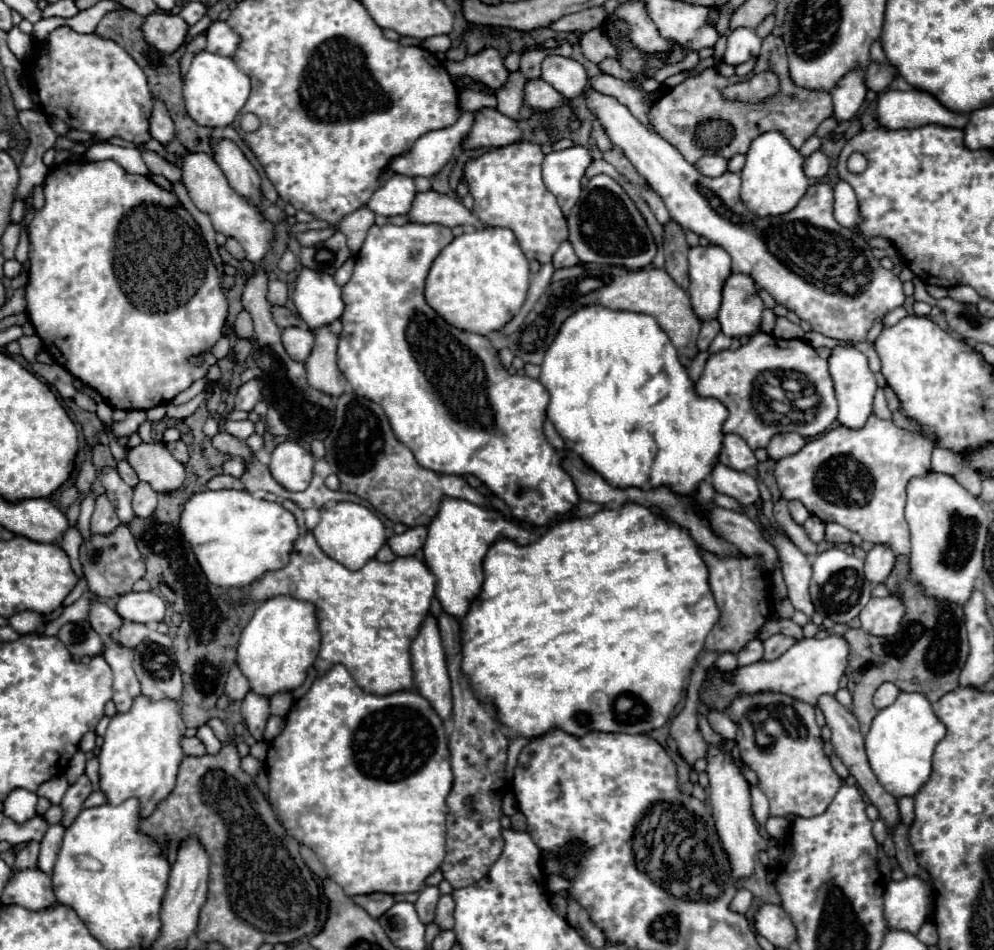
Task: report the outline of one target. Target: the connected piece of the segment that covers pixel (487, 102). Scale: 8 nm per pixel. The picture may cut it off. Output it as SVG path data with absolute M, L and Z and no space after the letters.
M462 89L459 93L459 106L461 113L467 111L475 112L484 107L495 109L497 107L497 99L495 95Z

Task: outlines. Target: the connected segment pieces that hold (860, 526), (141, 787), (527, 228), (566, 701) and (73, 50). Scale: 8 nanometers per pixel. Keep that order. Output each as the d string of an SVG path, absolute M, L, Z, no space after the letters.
M871 414L859 430L837 426L835 430L809 440L797 454L781 458L775 468L775 480L785 500L801 500L805 508L825 524L837 522L851 532L857 532L865 542L887 544L895 554L909 554L909 528L903 518L905 486L913 476L923 476L931 470L931 450L933 442L925 436L897 428L893 422Z
M143 694L133 698L133 706L127 712L117 712L111 718L97 756L101 790L107 794L109 804L121 804L133 796L141 800L141 814L145 818L153 814L157 802L173 790L177 770L183 760L183 734L179 724L183 724L179 700L151 700Z
M517 142L505 148L491 148L463 166L463 182L475 198L473 212L487 226L511 228L529 260L551 262L559 244L567 238L567 222L557 198L545 188L541 178L543 152L539 144Z
M627 502L621 508L601 508L587 518L573 518L555 524L543 538L533 544L517 546L511 540L497 540L483 562L485 582L483 590L473 600L469 612L461 620L461 646L463 646L463 672L467 674L471 689L478 700L495 706L497 720L511 728L517 736L543 736L553 730L563 730L571 736L585 736L589 732L615 732L615 734L647 734L667 724L671 712L685 694L685 680L693 672L699 652L705 646L709 630L717 624L719 610L709 588L709 570L701 556L699 546L689 530L653 514L647 506Z
M60 26L53 30L43 44L41 66L33 66L33 80L37 84L39 102L45 114L57 116L65 120L75 130L85 130L95 136L95 140L109 140L113 136L121 136L133 144L145 144L151 140L149 134L149 114L153 110L153 94L147 86L147 78L143 70L117 46L117 42L109 42L107 38L93 34L77 34L68 26Z

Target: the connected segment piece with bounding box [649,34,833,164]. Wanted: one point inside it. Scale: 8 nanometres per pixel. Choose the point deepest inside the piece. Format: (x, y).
(694, 117)

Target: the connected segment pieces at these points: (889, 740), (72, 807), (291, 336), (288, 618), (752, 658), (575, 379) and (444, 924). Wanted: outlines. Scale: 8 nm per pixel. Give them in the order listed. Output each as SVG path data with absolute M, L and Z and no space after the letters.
M901 692L891 706L879 710L873 718L871 730L865 736L865 748L869 764L883 788L895 798L915 796L929 780L931 756L943 736L945 726L935 716L931 702L923 694Z
M83 774L79 776L79 780L65 792L63 796L63 802L61 802L61 808L63 808L63 820L61 824L65 828L69 828L73 824L73 818L77 818L77 814L83 810L83 802L85 798L91 794L93 786L89 782L89 778Z
M299 326L285 328L283 330L283 346L293 360L305 362L315 346L315 332L307 330L307 328L299 328Z
M293 596L267 598L253 614L239 638L237 664L249 678L251 690L271 698L277 692L295 690L303 684L307 668L313 666L321 646L321 634L317 624L317 608L311 602L297 600Z
M751 640L737 654L737 662L739 662L739 666L749 666L749 664L759 662L761 656L763 656L763 642L761 640Z
M605 306L579 308L561 324L555 340L547 348L539 382L551 396L547 418L563 438L565 448L579 454L611 486L637 486L647 490L651 480L651 488L669 486L677 494L691 496L717 462L727 410L715 398L697 396L669 336L657 326L653 316L609 310Z
M445 894L445 896L441 896L441 900L439 900L439 904L437 904L437 914L435 914L435 922L443 928L443 930L447 930L447 928L451 928L453 926L453 896L451 894Z

